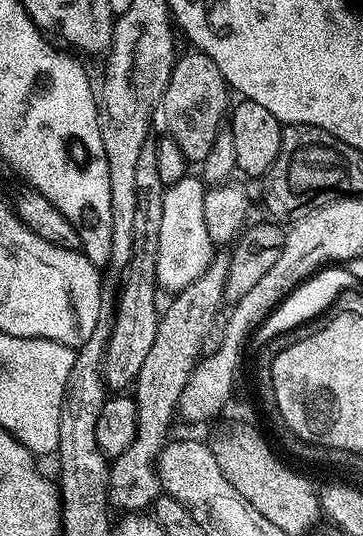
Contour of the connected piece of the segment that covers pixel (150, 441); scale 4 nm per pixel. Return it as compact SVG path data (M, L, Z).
M213 265L206 274L178 292L166 308L162 308L157 333L145 361L141 364L138 378L133 383L133 398L139 406L139 428L133 445L125 453L114 456L111 476L107 486L107 497L112 508L147 509L161 494L155 460L162 445L168 442L167 425L176 412L179 397L196 363L204 354L203 332L208 322L220 314L224 306L223 285L226 282L226 268Z

